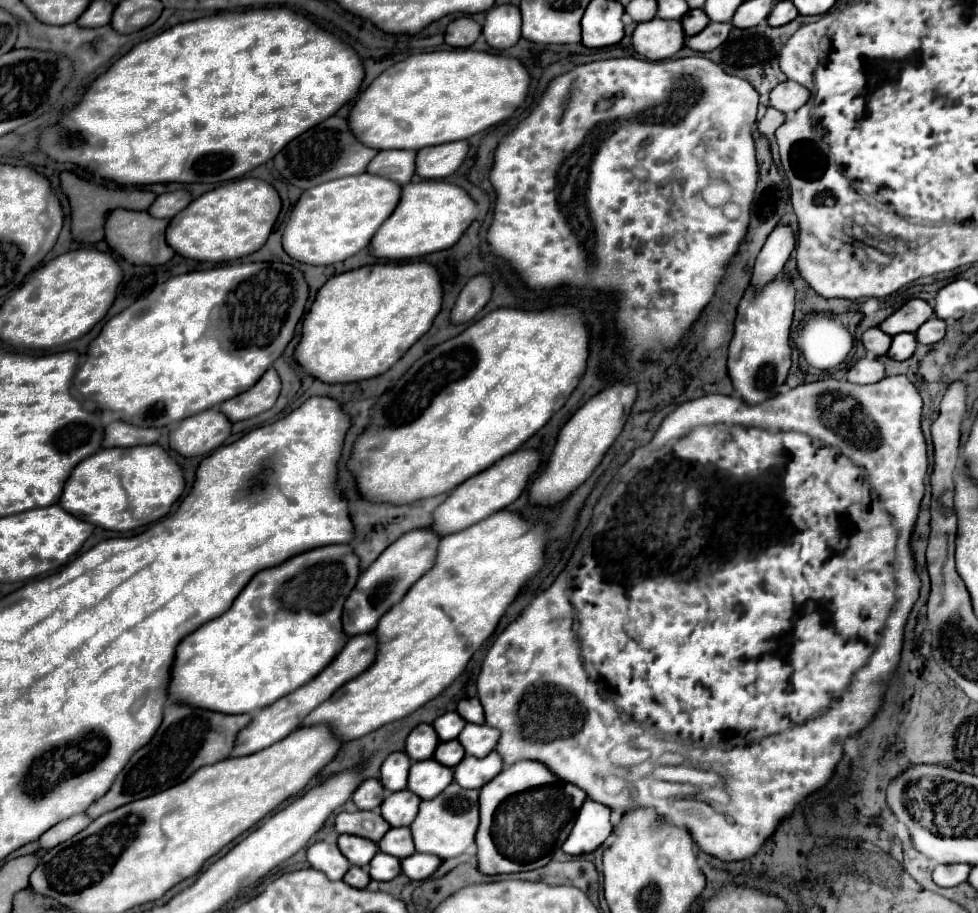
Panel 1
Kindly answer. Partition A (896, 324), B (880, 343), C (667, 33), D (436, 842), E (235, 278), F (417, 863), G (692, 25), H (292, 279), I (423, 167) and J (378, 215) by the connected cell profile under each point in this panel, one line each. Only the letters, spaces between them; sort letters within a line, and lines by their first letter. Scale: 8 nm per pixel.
A
B
C
D
E H
F
G
I
J

